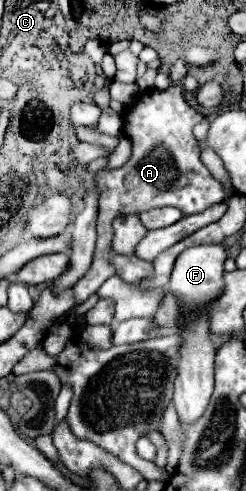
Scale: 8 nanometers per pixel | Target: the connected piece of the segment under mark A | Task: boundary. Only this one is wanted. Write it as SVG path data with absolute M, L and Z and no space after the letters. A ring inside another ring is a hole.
M170 85L168 89L152 89L144 91L126 105L124 109L124 127L122 133L128 137L132 145L130 159L114 171L100 171L96 175L98 187L98 243L96 243L96 257L90 271L74 285L74 307L56 319L50 327L48 335L44 337L42 345L52 357L58 355L64 345L76 333L76 307L82 305L92 293L100 289L100 285L114 275L112 255L110 255L110 241L112 241L112 219L116 215L128 213L144 213L154 207L176 207L184 215L200 213L210 205L224 201L222 185L210 175L210 171L200 161L200 147L192 133L194 125L202 121L202 115L196 113L182 97L180 85ZM172 155L172 167L170 167Z

